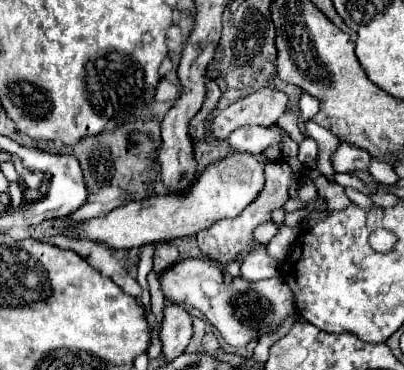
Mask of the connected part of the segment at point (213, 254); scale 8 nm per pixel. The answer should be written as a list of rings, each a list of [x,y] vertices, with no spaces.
[[[277,160],[277,162],[267,162],[265,168],[265,184],[263,184],[263,190],[257,194],[257,198],[237,216],[237,218],[223,218],[223,220],[217,220],[213,222],[207,230],[199,232],[195,238],[197,238],[197,244],[199,244],[199,250],[205,258],[209,258],[211,262],[215,262],[221,270],[223,270],[223,276],[225,276],[225,282],[233,282],[233,276],[227,272],[227,266],[231,262],[235,262],[241,254],[253,250],[253,246],[257,244],[255,238],[253,238],[253,232],[257,226],[265,224],[267,220],[271,220],[271,212],[277,210],[277,208],[283,208],[285,202],[289,200],[289,188],[291,188],[291,182],[295,180],[295,172],[291,172],[291,166],[287,160]]]

